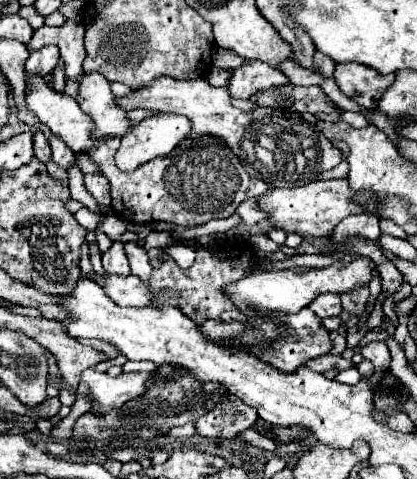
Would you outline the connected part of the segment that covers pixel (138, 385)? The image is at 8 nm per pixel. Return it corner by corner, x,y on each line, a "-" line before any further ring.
87,369
81,375
81,381
89,385
91,397
101,405
103,415
143,395
147,391
149,379
151,373
121,373
119,377
111,377
107,373
99,373
93,369

